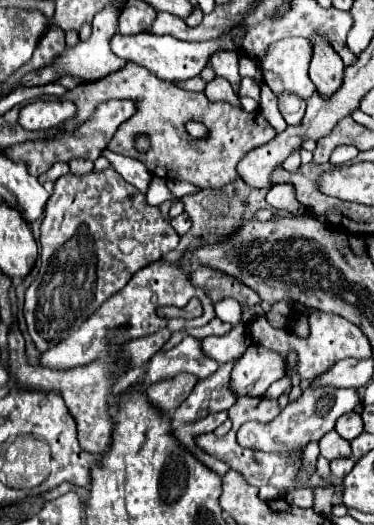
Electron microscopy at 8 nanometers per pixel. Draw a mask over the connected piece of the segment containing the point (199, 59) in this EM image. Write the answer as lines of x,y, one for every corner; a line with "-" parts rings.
243,27
231,29
225,37
219,37
213,41
181,41
175,37
167,37
167,35
147,35
147,33
125,37
125,35
117,33
111,39
111,49
117,57
123,57
123,59
133,61
137,65
143,65
149,71
153,71
159,79
173,83
173,81
185,81
185,79
199,75
205,69
205,65
213,53
237,51
243,45
243,39
245,39
243,35
245,35

